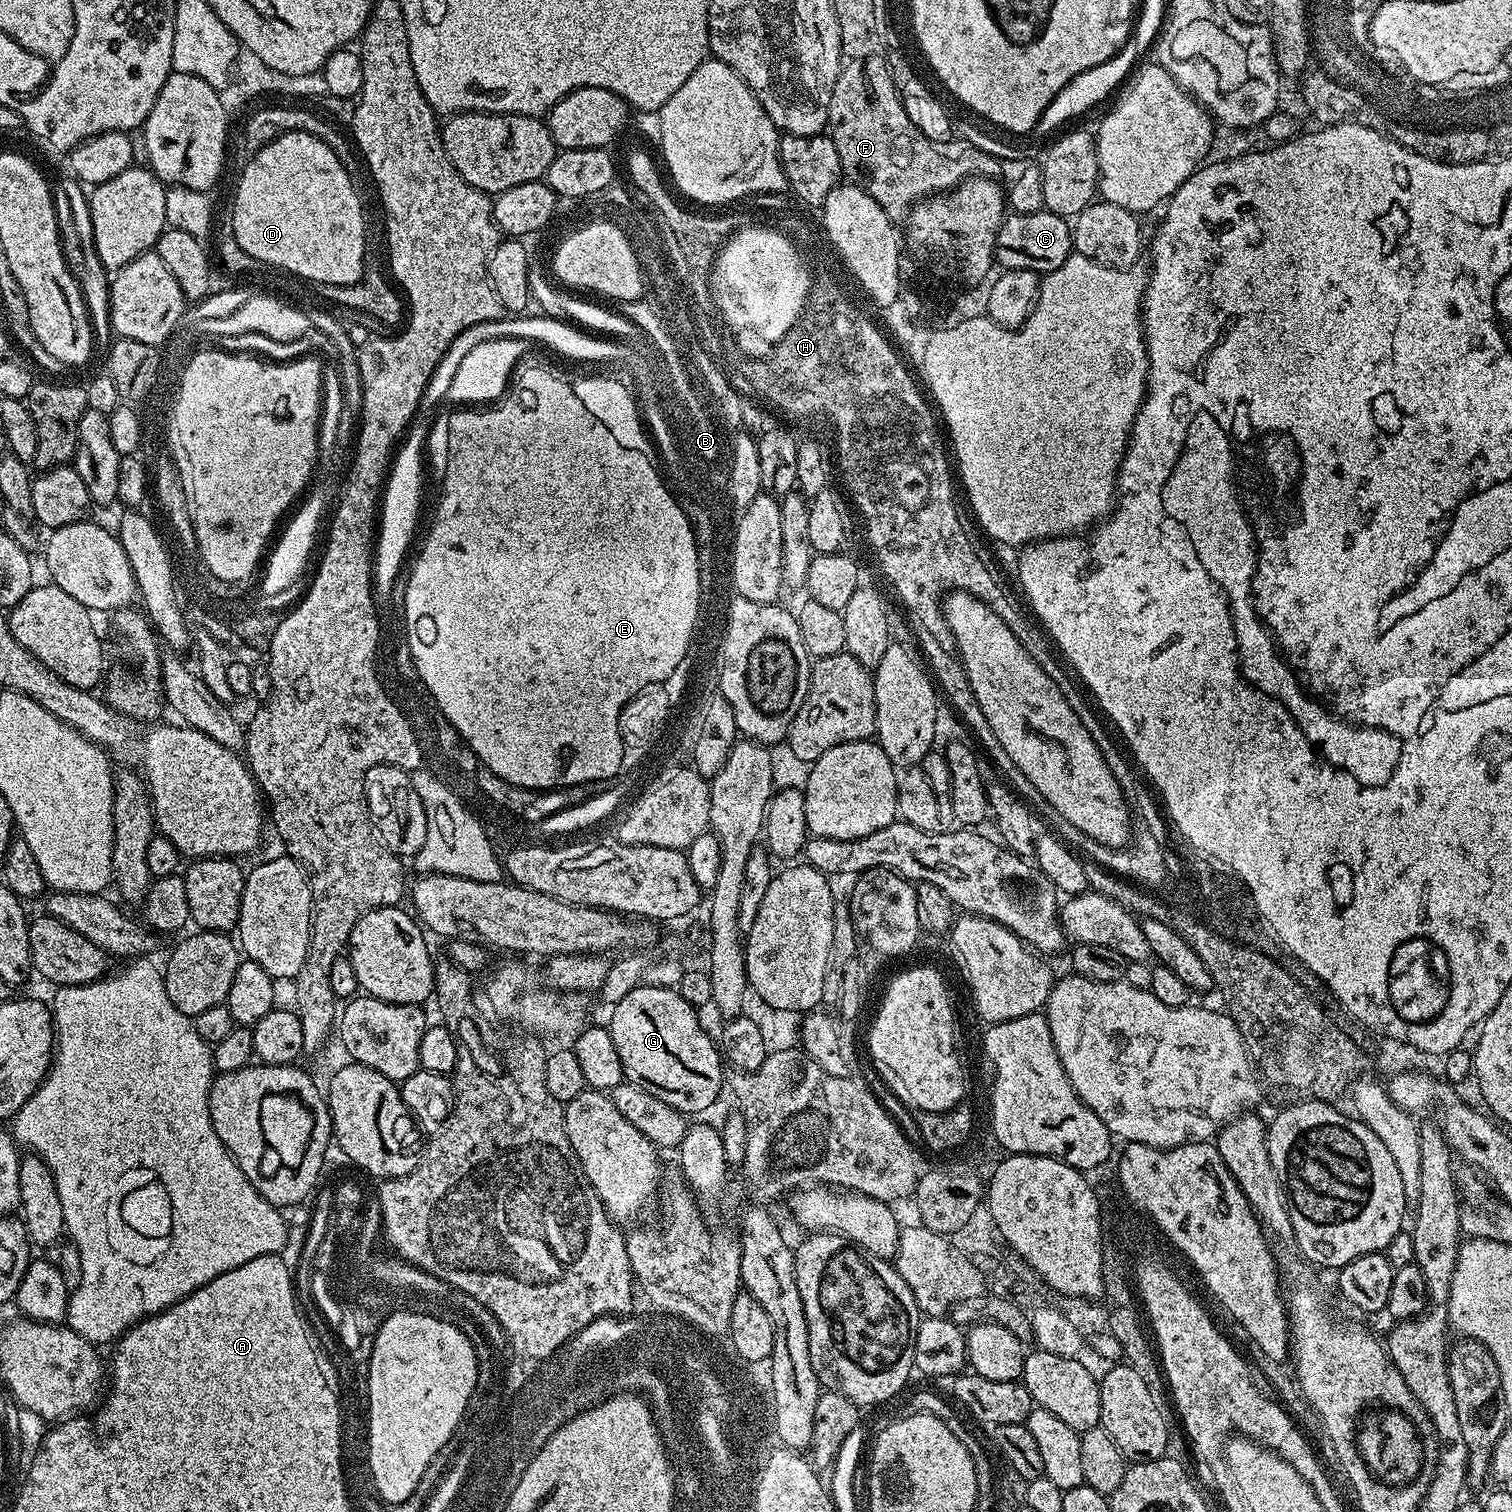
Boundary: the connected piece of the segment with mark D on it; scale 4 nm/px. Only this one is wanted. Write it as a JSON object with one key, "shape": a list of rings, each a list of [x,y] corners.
{"shape":[[[290,132],[282,133],[269,145],[251,153],[247,158],[249,159],[248,165],[241,170],[240,177],[236,180],[236,197],[232,200],[232,216],[230,216],[230,223],[234,226],[234,238],[238,242],[238,246],[242,246],[242,250],[246,250],[246,254],[250,254],[261,265],[268,264],[268,266],[276,268],[280,262],[283,262],[284,268],[296,268],[302,273],[304,282],[358,283],[366,269],[366,263],[364,263],[364,204],[360,201],[359,194],[356,193],[358,184],[352,181],[350,175],[343,169],[342,162],[336,157],[334,150],[318,137],[311,136],[310,133]]]}

